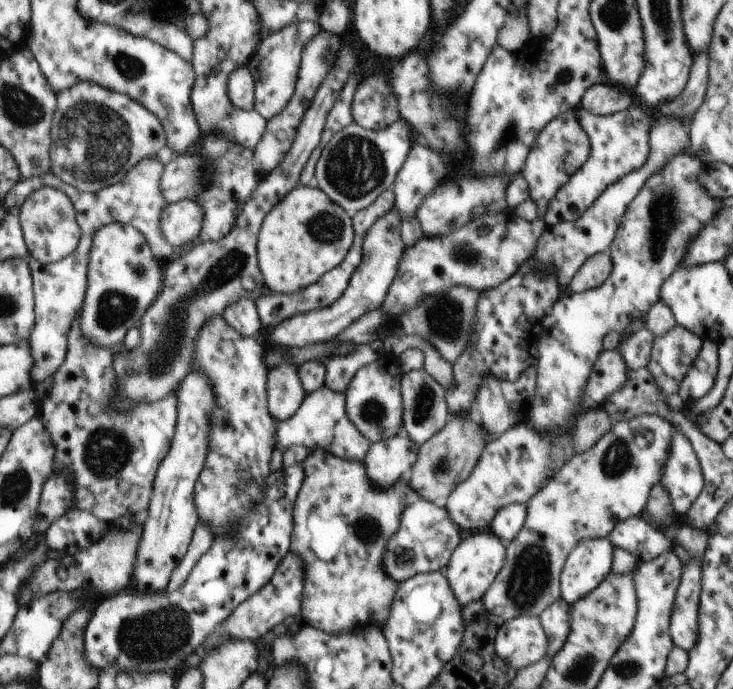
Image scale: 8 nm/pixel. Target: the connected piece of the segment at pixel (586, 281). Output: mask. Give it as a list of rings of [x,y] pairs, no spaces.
[[[608,252],[595,254],[588,258],[578,269],[570,284],[568,293],[581,293],[588,289],[597,289],[608,280],[613,269],[613,262]]]

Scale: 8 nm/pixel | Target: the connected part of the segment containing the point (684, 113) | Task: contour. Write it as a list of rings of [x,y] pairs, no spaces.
[[[702,50],[702,54],[693,55],[693,63],[689,72],[686,88],[678,98],[672,99],[660,106],[661,116],[691,120],[694,113],[705,99],[708,84],[708,64],[710,64],[709,50]]]

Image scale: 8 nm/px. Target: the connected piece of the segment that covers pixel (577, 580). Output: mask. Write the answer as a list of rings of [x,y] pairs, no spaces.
[[[609,538],[578,542],[560,575],[561,598],[571,605],[590,594],[610,574],[614,548]]]

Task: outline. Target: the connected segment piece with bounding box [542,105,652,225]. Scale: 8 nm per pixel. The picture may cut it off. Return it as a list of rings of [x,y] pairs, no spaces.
[[[632,105],[626,110],[607,116],[596,116],[578,106],[576,118],[590,138],[592,152],[586,164],[576,174],[572,174],[572,178],[558,190],[558,194],[548,204],[550,208],[542,217],[546,225],[578,220],[611,184],[618,182],[628,172],[644,166],[650,154],[649,136],[652,119],[638,106]]]

